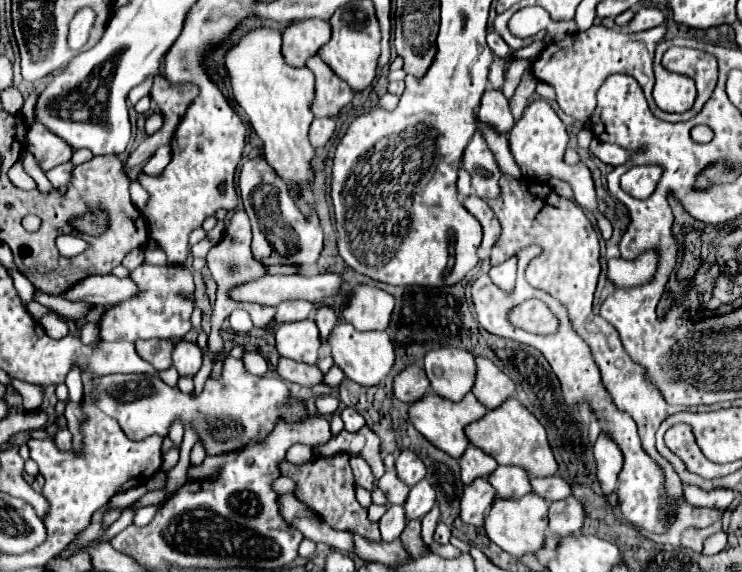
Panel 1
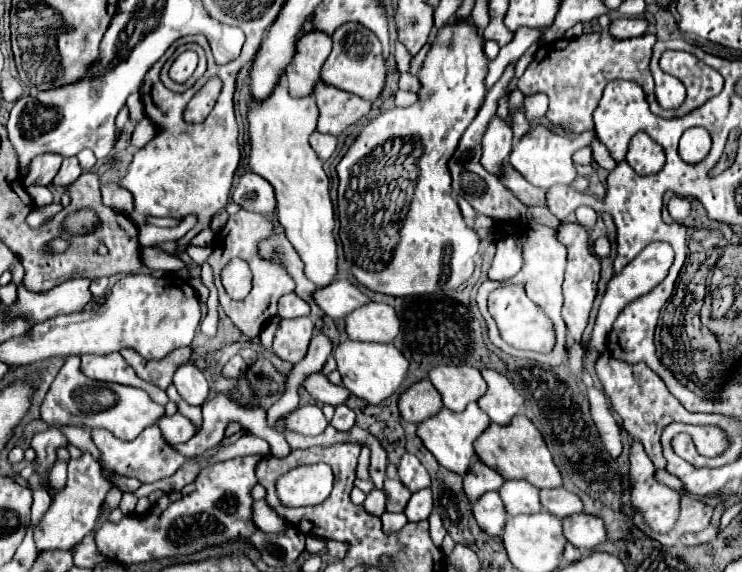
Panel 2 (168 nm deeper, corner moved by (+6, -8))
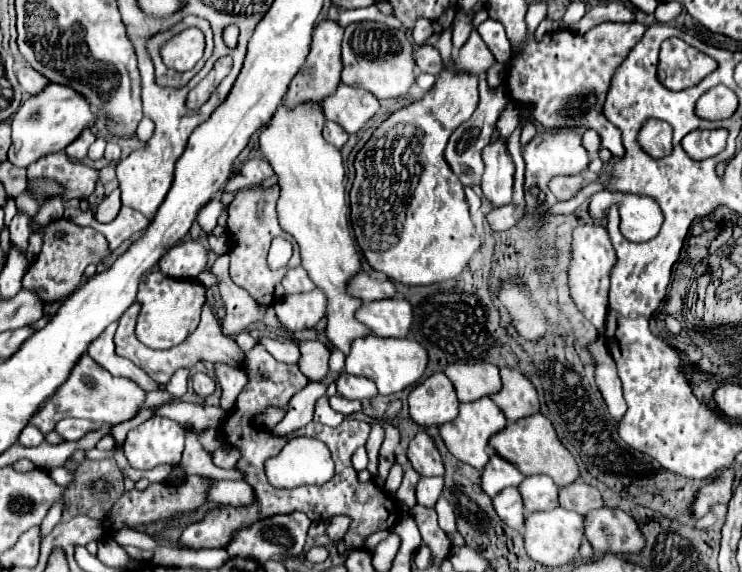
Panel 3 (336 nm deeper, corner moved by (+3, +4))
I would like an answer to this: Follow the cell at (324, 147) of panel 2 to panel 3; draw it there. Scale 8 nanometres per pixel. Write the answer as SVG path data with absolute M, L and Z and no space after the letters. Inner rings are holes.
M327 120L325 126L323 126L323 138L325 138L329 144L333 144L335 148L341 148L341 146L347 142L349 134L347 134L339 124Z

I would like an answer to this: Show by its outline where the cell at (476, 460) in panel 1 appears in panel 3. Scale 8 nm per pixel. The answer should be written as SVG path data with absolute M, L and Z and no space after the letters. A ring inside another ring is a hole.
M491 454L487 466L481 470L481 488L489 494L495 496L499 490L507 486L519 486L525 476L511 466L507 460L503 460L497 454Z

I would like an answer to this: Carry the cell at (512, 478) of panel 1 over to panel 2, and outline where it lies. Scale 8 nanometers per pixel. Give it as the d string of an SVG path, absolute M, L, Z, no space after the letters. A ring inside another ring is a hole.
M508 480L500 488L502 502L510 516L518 514L536 514L542 510L540 490L524 480Z

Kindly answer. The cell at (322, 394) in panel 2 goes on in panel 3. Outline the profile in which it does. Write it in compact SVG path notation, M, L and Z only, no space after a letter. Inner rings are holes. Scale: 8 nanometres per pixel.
M341 372L335 380L335 386L337 386L337 392L345 398L357 398L357 400L363 400L363 398L373 398L377 396L377 388L371 380L367 378L361 378L361 376L351 376L347 372Z

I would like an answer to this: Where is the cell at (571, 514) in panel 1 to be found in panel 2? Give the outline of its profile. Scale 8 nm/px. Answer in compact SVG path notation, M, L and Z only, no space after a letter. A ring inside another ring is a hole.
M576 514L564 520L564 536L570 544L584 550L594 550L608 540L604 520L594 514Z

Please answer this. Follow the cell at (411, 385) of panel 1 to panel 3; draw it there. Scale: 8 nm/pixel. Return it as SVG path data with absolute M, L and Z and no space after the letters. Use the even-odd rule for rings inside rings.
M439 372L419 382L409 392L409 412L419 426L439 426L457 416L459 400L451 380Z

